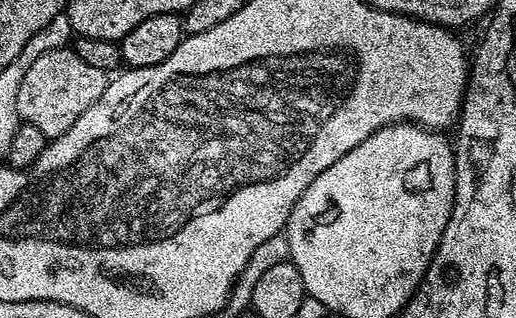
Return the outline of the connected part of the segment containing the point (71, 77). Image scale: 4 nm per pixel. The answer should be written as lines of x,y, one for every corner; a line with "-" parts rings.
59,47
50,53
42,53
42,57
30,65
26,77
22,77
22,85
18,88
18,113
23,122
37,126
49,140
57,139
70,129
70,125
74,125
74,121
78,121
78,117
82,117
82,113
86,113
86,109
90,109
90,105
98,101
98,97
102,97
109,82
109,76
102,69
86,65
86,61
82,61
74,49

